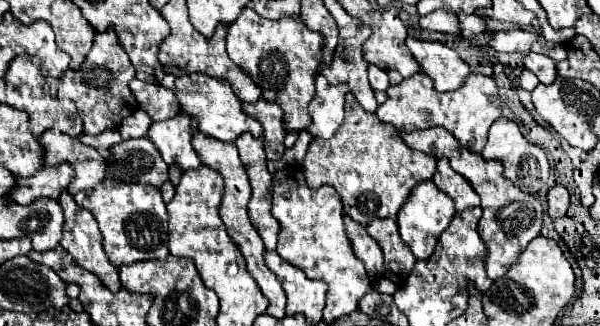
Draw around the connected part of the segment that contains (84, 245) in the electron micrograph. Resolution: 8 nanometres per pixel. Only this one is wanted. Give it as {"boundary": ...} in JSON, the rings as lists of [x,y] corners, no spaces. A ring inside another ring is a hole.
{"boundary":[[[64,191],[64,193],[60,195],[58,203],[62,205],[64,217],[66,217],[66,221],[64,221],[64,237],[62,237],[60,245],[74,257],[74,261],[76,261],[80,267],[84,267],[84,269],[92,271],[94,275],[98,275],[98,279],[100,279],[112,293],[118,293],[118,291],[122,289],[122,283],[120,283],[120,277],[118,277],[118,269],[116,269],[114,265],[110,265],[110,259],[106,257],[106,253],[104,253],[104,249],[102,249],[102,235],[100,235],[98,223],[94,221],[94,215],[92,215],[90,211],[86,211],[86,209],[80,209],[80,205],[74,201],[74,197],[72,197],[68,191]]]}

